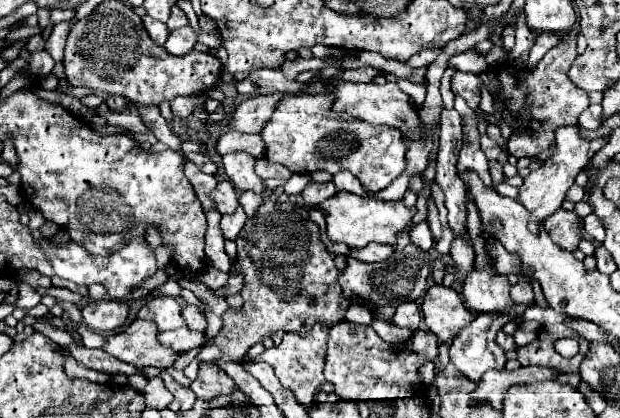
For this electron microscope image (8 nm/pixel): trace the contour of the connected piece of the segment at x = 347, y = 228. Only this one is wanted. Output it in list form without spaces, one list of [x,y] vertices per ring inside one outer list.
[[[339,191],[337,195],[325,199],[317,205],[325,215],[325,235],[331,243],[345,243],[347,247],[365,247],[371,241],[395,245],[395,235],[411,227],[411,217],[415,209],[407,209],[403,201],[381,201],[371,197],[359,197],[349,191]]]

